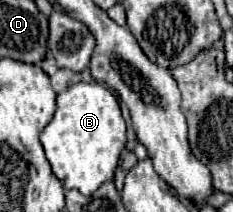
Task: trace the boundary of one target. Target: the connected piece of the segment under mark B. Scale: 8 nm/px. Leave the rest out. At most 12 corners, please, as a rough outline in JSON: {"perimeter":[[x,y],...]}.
{"perimeter":[[113,92],[57,94],[41,144],[65,188],[113,180],[125,120]]}

